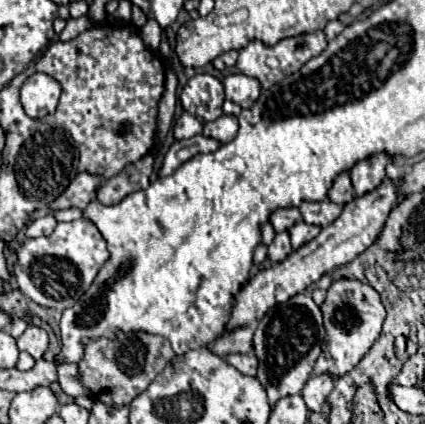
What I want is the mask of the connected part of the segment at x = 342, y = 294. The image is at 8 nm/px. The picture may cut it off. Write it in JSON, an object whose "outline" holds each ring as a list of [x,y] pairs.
{"outline":[[[335,280],[329,290],[327,298],[321,304],[323,312],[323,326],[325,326],[325,340],[321,346],[321,354],[315,362],[313,374],[329,374],[331,378],[339,378],[351,372],[361,358],[369,352],[373,342],[381,334],[385,308],[375,288],[363,284],[359,280]]]}

